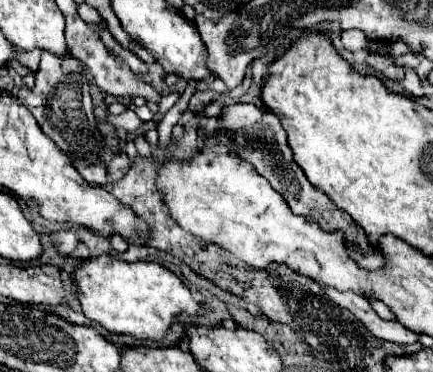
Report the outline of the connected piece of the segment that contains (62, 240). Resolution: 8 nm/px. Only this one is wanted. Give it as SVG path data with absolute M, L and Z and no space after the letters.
M66 229L66 231L52 231L50 241L52 241L52 245L56 247L58 253L62 253L64 257L70 257L76 243L78 243L78 237L72 231Z

